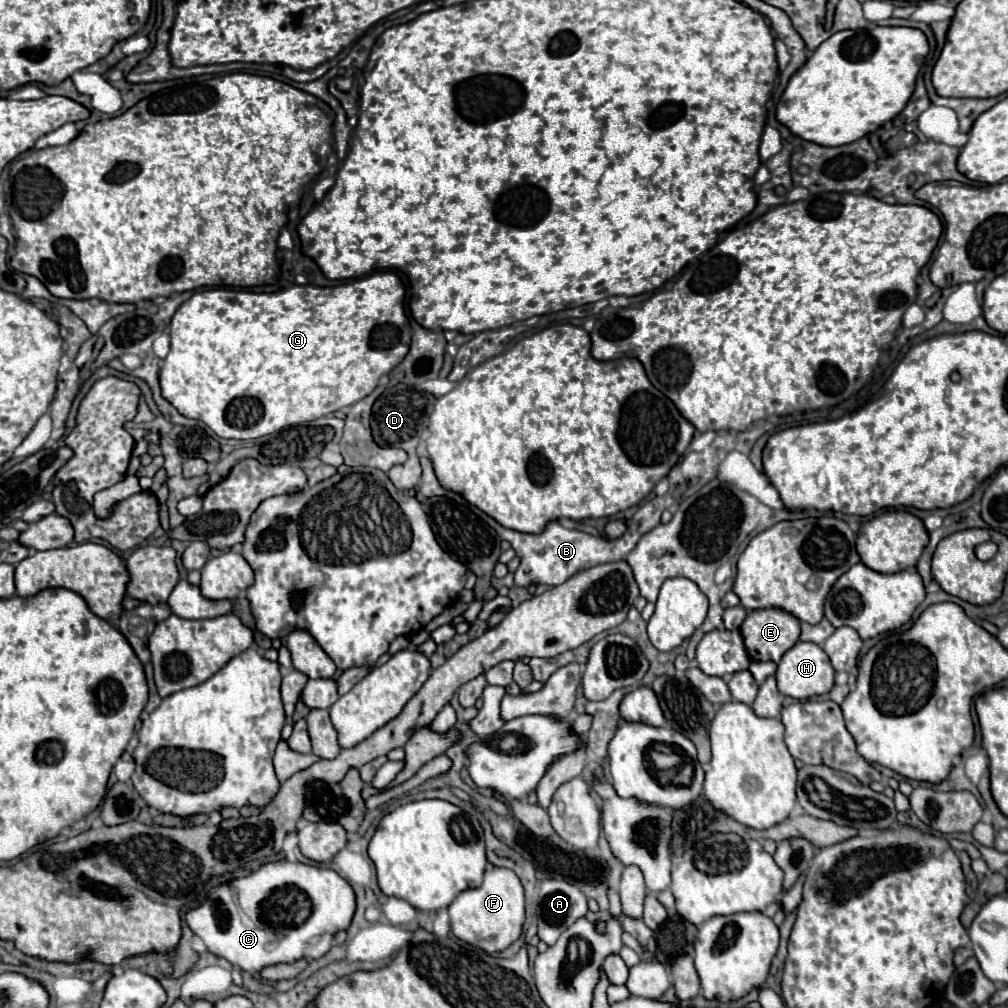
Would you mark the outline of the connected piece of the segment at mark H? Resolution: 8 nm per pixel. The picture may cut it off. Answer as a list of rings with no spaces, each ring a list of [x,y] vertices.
[[[797,642],[789,648],[775,672],[779,692],[797,700],[827,694],[833,688],[833,676],[827,654],[813,642]]]

